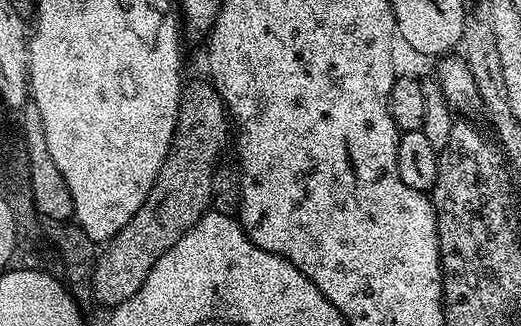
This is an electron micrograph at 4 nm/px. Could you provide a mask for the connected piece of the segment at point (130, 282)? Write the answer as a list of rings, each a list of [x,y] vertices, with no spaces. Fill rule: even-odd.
[[[189,81],[184,88],[184,95],[180,97],[176,131],[172,137],[172,147],[168,150],[166,160],[154,180],[154,188],[150,188],[150,196],[134,212],[134,216],[115,234],[104,247],[104,252],[97,257],[93,265],[92,290],[95,298],[107,308],[117,307],[130,298],[145,282],[150,268],[163,256],[170,247],[186,236],[194,224],[208,213],[212,206],[212,185],[215,182],[215,172],[224,149],[230,146],[230,115],[222,96],[216,91],[211,81]]]

